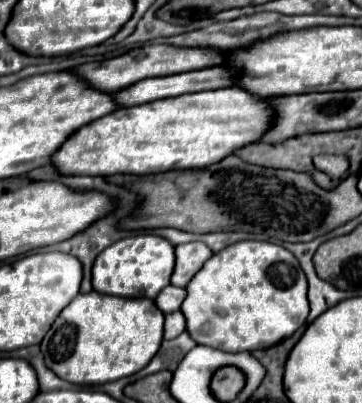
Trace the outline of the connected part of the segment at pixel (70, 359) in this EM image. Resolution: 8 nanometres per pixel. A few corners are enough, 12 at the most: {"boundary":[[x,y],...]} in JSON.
{"boundary":[[77,294],[45,366],[73,384],[133,376],[157,354],[149,298]]}

